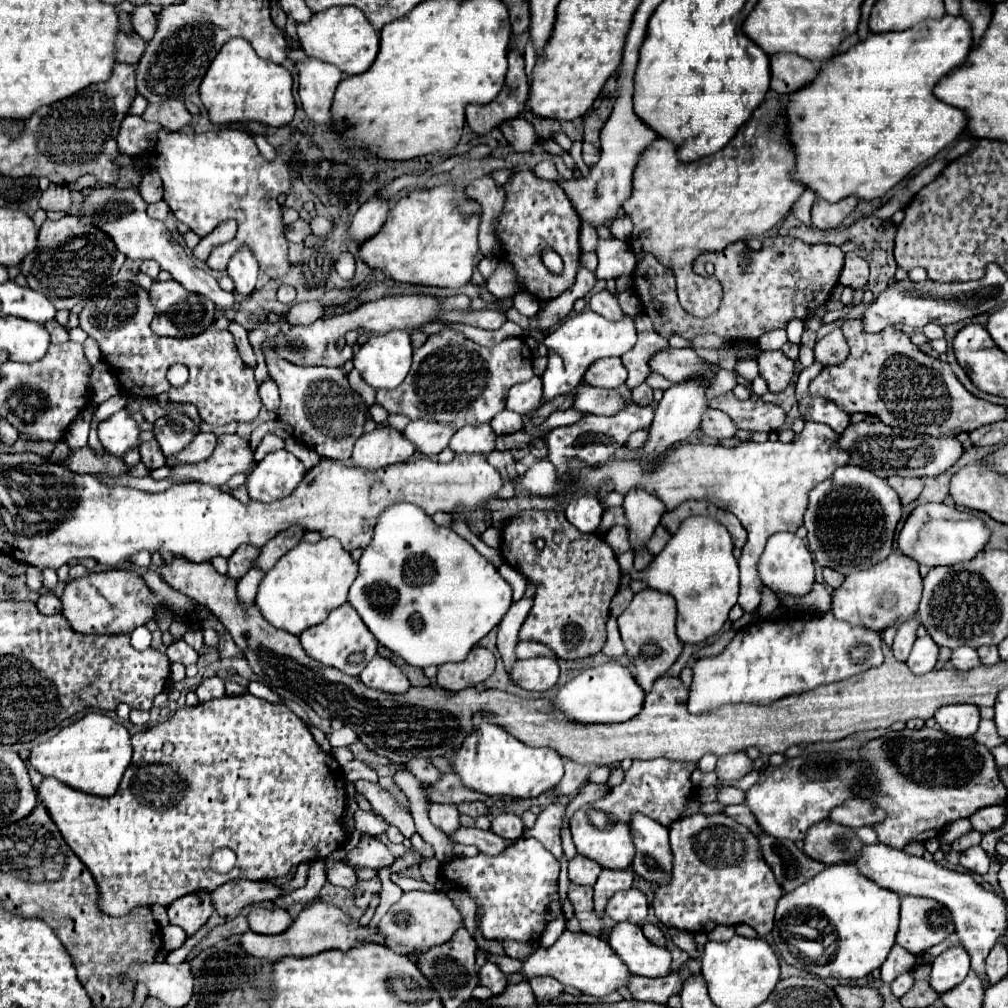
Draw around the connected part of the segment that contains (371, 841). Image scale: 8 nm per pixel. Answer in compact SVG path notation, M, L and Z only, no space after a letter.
M363 835L363 839L359 841L359 845L353 851L337 849L327 859L333 859L333 861L339 861L345 865L353 865L353 867L373 867L373 869L389 867L395 861L395 857L389 853L389 849L373 835Z

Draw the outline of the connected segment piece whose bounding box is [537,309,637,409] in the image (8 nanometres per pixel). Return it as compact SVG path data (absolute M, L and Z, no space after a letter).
M585 309L583 313L577 313L573 319L567 319L563 325L559 325L555 331L543 337L543 345L549 349L549 365L541 377L543 397L537 409L553 401L555 397L571 393L581 383L585 369L593 361L601 357L621 357L625 351L629 351L635 345L635 341L637 341L637 331L635 331L635 319L631 315L625 315L621 321L609 321L605 317L599 317L595 311Z

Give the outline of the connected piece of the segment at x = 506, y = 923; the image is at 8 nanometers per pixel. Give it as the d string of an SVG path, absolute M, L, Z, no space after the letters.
M521 837L515 845L507 847L501 855L489 857L485 853L479 853L475 857L455 857L447 863L443 863L441 873L445 881L459 885L463 891L469 893L469 897L475 901L479 915L477 923L485 939L497 939L497 941L537 941L549 921L553 921L561 913L561 903L555 893L557 877L559 877L559 863L555 857L533 837Z

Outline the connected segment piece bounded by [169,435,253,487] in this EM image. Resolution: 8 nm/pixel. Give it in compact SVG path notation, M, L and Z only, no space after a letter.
M221 435L217 449L213 455L201 463L181 463L171 467L169 479L177 485L183 483L209 483L209 485L225 485L231 475L247 471L253 463L253 453L249 443L237 435Z

